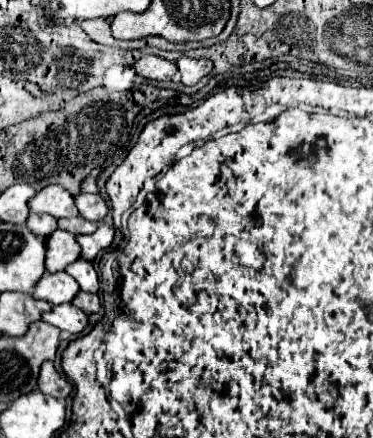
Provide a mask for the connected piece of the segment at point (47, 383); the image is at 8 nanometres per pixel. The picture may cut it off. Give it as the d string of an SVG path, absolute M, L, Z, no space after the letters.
M46 360L40 368L40 378L38 378L38 388L44 392L44 394L50 394L58 400L66 400L68 394L72 392L72 384L62 378L56 368L54 368L54 362Z

